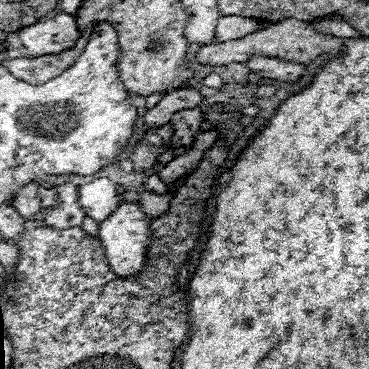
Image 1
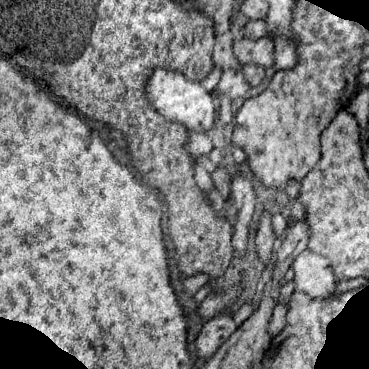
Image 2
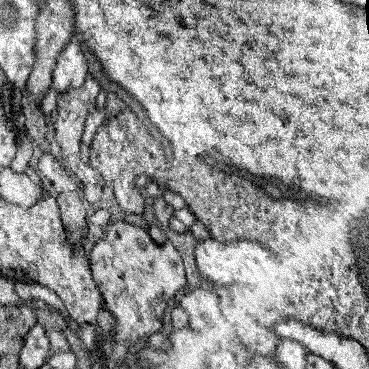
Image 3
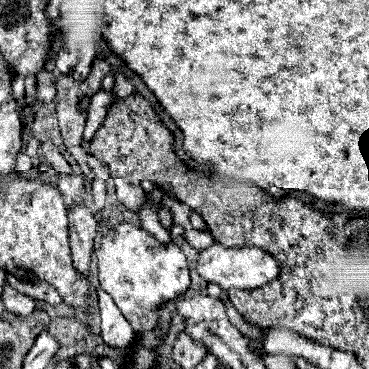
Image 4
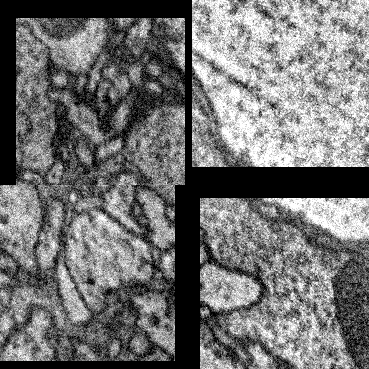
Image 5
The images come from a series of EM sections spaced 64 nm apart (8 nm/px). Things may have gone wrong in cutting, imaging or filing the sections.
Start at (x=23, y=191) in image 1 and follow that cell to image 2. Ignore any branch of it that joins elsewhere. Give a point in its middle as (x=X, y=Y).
(x=254, y=28)

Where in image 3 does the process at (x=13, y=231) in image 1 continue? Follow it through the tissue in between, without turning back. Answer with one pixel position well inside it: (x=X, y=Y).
(x=223, y=366)

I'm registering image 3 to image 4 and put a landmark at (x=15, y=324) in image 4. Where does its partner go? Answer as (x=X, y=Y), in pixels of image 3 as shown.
(x=9, y=324)

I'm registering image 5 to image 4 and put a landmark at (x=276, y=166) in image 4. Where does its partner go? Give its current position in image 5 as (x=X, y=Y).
(x=299, y=159)

